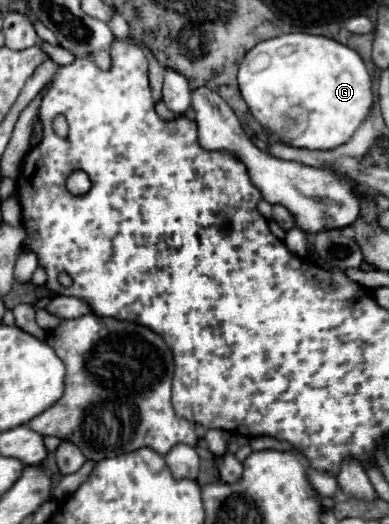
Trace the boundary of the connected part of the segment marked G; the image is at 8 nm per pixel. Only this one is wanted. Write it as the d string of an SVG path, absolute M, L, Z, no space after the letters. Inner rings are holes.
M286 33L258 43L240 63L238 85L252 117L280 143L304 149L344 145L372 111L372 79L360 55L322 35Z

